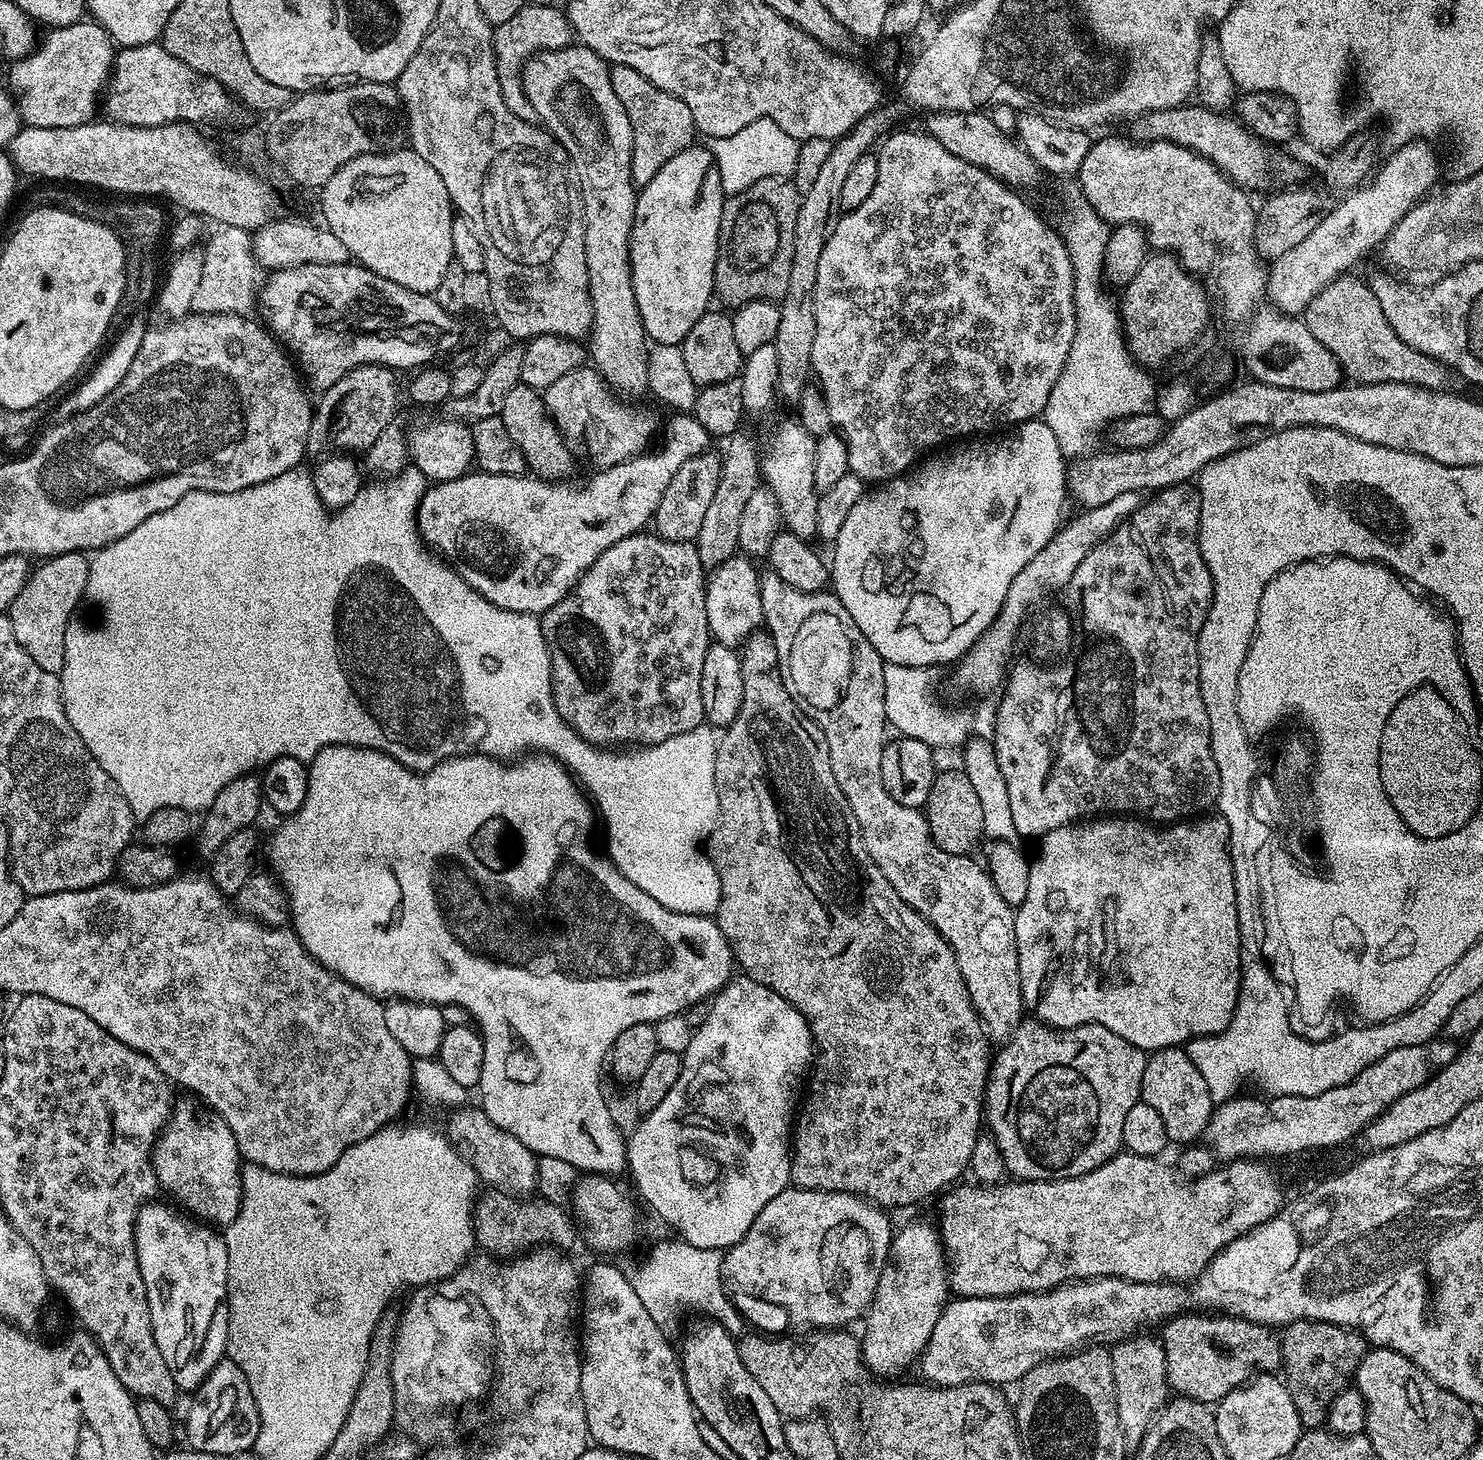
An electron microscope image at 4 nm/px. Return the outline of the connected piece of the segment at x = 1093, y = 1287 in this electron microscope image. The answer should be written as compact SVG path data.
M1103 1276L1097 1280L1081 1280L1061 1284L1048 1292L1023 1292L1020 1296L966 1296L949 1299L942 1310L930 1342L920 1355L918 1369L927 1383L938 1388L979 1382L981 1384L1015 1385L1024 1376L1047 1360L1071 1354L1085 1346L1112 1346L1135 1336L1147 1324L1167 1321L1181 1315L1188 1304L1188 1296L1176 1282L1143 1284L1123 1280L1117 1276Z

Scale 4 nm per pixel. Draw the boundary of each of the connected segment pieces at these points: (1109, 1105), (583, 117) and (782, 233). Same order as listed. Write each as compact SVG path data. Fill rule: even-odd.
M1021 1023L991 1061L984 1089L987 1131L996 1141L1005 1169L1017 1181L1065 1180L1090 1174L1121 1151L1126 1114L1130 1114L1130 1106L1141 1103L1146 1053L1101 1024L1058 1029L1031 1023Z
M569 46L549 52L537 52L524 63L524 72L520 77L526 90L526 98L530 98L530 106L534 106L536 111L537 121L564 147L570 172L578 189L578 204L582 209L584 221L586 270L592 303L592 331L586 340L591 367L600 373L600 377L613 393L621 397L645 395L648 392L650 341L644 334L644 323L638 314L632 267L628 257L630 230L634 222L638 195L637 185L632 183L634 140L630 130L630 118L626 118L622 102L618 102L618 94L614 94L614 86L610 86L610 65L594 50L583 46Z
M771 176L727 197L720 249L716 263L716 291L731 306L755 300L779 302L790 286L790 262L794 258L794 222L802 193L786 176Z

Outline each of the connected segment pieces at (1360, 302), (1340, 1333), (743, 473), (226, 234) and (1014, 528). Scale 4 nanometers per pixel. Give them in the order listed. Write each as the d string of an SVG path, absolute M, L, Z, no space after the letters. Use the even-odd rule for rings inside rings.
M1356 274L1339 276L1326 285L1304 309L1302 319L1310 334L1334 354L1353 385L1413 384L1415 388L1429 390L1448 388L1449 369L1440 361L1406 346L1406 342L1394 334L1394 326L1386 322L1375 291L1367 288Z
M1296 1320L1282 1332L1282 1379L1288 1385L1290 1398L1298 1410L1301 1425L1308 1430L1316 1430L1327 1421L1328 1411L1338 1394L1349 1387L1366 1351L1366 1341L1359 1332L1339 1328L1336 1324L1321 1320Z
M741 430L727 437L725 444L728 445L725 446L724 452L722 451L720 462L718 490L714 490L714 498L710 501L710 507L707 508L702 521L702 530L698 530L694 541L698 558L706 570L717 568L731 556L737 555L740 547L742 510L746 510L746 502L750 502L750 498L762 484L758 448L752 445L746 432Z
M220 226L215 230L217 232L209 238L208 244L203 245L202 279L194 293L192 312L206 316L251 317L258 308L262 283L262 269L252 253L252 236L246 228Z
M1042 418L1017 424L995 438L976 438L971 442L957 443L947 450L929 455L925 460L928 461L925 464L917 463L907 474L893 476L891 480L873 487L876 488L873 492L872 489L865 491L864 496L858 498L858 502L854 502L842 530L838 532L838 538L831 545L830 584L842 606L850 610L854 626L858 626L862 634L866 634L870 646L878 650L885 662L935 668L948 663L951 665L971 650L976 639L988 629L990 622L994 622L1006 598L1006 590L1010 590L1010 582L1014 582L1018 570L1022 570L1022 566L1026 566L1026 562L1030 562L1030 558L1034 558L1034 554L1038 554L1038 550L1042 550L1042 546L1046 546L1046 542L1050 542L1050 538L1061 527L1060 511L1064 508L1064 496L1066 500L1067 473L1066 457L1060 448L1060 439Z

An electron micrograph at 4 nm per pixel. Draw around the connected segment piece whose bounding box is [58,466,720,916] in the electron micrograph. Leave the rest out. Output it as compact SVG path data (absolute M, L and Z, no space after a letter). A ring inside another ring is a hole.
M406 466L397 476L380 478L375 482L368 482L372 484L365 483L357 496L345 508L329 514L324 507L324 503L318 498L311 475L307 471L305 473L300 471L293 470L286 474L278 474L278 478L270 478L270 482L262 482L258 486L250 486L237 492L191 492L183 496L178 502L174 502L174 506L170 506L170 510L162 510L162 514L150 514L150 518L146 518L146 522L142 522L142 526L134 526L134 530L130 530L130 534L118 538L118 542L110 542L104 548L95 549L91 553L88 562L88 577L86 578L86 590L84 591L82 607L66 626L66 662L62 671L58 673L60 678L60 693L64 699L64 713L66 714L66 718L70 718L70 726L74 726L78 738L82 738L82 742L86 742L86 746L90 750L90 754L94 754L98 766L102 766L102 770L106 770L106 774L110 774L110 778L114 778L118 790L122 790L122 798L126 798L126 802L130 802L130 810L133 816L146 818L163 808L181 808L189 814L197 814L196 812L203 813L214 802L214 798L218 798L221 790L226 786L230 786L230 782L236 780L239 776L251 773L253 770L259 769L261 766L267 764L268 761L279 756L289 756L290 758L298 758L305 762L311 762L323 748L331 744L352 744L356 748L372 748L376 752L385 752L387 756L394 758L402 766L409 768L410 771L419 773L429 772L436 765L442 764L445 760L450 760L454 756L479 754L481 756L491 756L492 759L501 762L508 762L513 758L523 757L525 754L547 754L553 756L558 763L568 769L569 773L578 781L581 789L590 797L599 819L600 816L604 819L604 832L608 835L606 855L623 876L630 878L630 882L634 882L634 886L638 886L638 890L646 890L646 894L650 894L650 898L654 898L654 902L662 902L662 906L669 908L671 912L694 914L695 916L712 916L715 913L716 907L720 905L720 879L716 873L716 867L708 861L708 853L702 845L711 836L714 829L716 829L716 822L720 819L718 790L714 786L714 758L716 757L716 745L718 743L717 733L707 723L703 723L699 724L692 733L672 736L666 742L640 746L635 750L605 750L587 744L561 718L554 706L554 698L552 697L552 656L548 652L548 643L540 629L539 619L527 612L511 612L505 608L494 606L489 600L482 598L482 594L478 594L472 589L456 573L455 568L441 562L426 547L418 531L416 511L420 509L420 499L422 499L430 487L428 477L422 475L414 466Z

